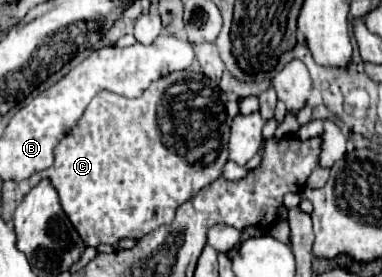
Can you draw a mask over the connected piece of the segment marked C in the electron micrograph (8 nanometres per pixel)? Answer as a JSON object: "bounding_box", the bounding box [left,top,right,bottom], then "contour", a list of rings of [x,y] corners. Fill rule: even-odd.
{"bounding_box":[29,71,239,247],"contour":[[[177,71],[161,77],[139,99],[99,91],[81,117],[81,123],[57,145],[55,165],[35,173],[29,179],[29,185],[35,187],[41,179],[51,181],[63,211],[89,247],[101,243],[113,245],[125,237],[141,239],[161,225],[171,223],[179,205],[221,177],[229,159],[227,145],[231,121],[237,115],[239,103],[229,101],[203,73]]]}

